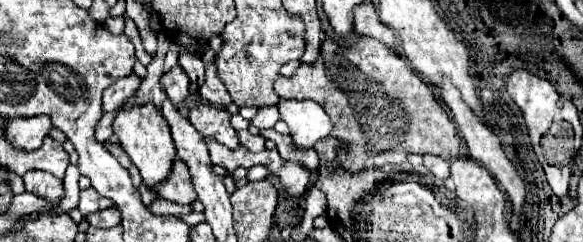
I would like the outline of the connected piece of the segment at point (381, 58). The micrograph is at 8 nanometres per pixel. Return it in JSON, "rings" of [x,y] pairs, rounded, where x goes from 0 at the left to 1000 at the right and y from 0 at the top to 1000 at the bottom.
{"rings":[[[559,149],[552,190],[547,248],[540,264],[516,264],[509,298],[496,322],[475,314],[472,380],[485,405],[509,405],[509,413],[537,413],[554,438],[571,504],[568,562],[592,579],[595,612],[588,620],[592,653],[581,653],[595,711],[619,711],[630,694],[657,694],[660,678],[688,678],[698,636],[746,636],[760,661],[774,661],[787,645],[791,570],[774,504],[770,471],[750,421],[743,372],[702,281],[698,248],[681,231],[671,198],[654,182],[650,165],[616,149],[609,182],[585,190]]]}

